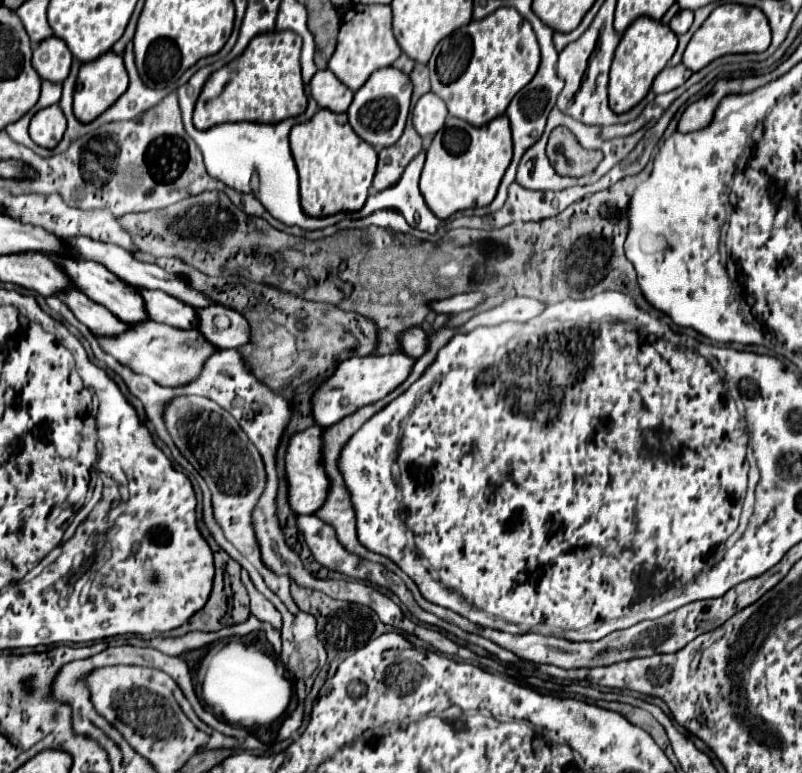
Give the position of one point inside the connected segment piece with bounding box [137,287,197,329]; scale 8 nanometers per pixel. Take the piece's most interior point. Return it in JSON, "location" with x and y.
{"location":[166,309]}

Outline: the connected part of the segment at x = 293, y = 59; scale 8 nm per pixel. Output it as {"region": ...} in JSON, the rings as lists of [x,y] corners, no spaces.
{"region":[[[271,31],[251,39],[249,47],[229,65],[215,71],[205,83],[195,111],[193,125],[199,131],[221,123],[257,121],[279,123],[287,117],[297,117],[307,109],[307,95],[301,81],[301,37],[293,31]]]}

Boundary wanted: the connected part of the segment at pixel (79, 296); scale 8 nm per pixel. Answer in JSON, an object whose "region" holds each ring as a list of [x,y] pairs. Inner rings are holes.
{"region":[[[65,291],[65,295],[57,295],[71,311],[77,315],[81,323],[85,323],[95,335],[117,335],[125,331],[125,323],[121,323],[117,317],[111,315],[105,307],[99,303],[93,303],[87,295],[81,291]]]}

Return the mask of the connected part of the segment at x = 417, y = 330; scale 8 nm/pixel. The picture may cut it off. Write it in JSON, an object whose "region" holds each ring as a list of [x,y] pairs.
{"region":[[[409,327],[401,335],[401,351],[413,355],[413,359],[421,357],[421,353],[425,351],[425,345],[427,345],[427,343],[421,343],[421,337],[423,337],[423,341],[427,341],[427,333],[421,327]]]}

